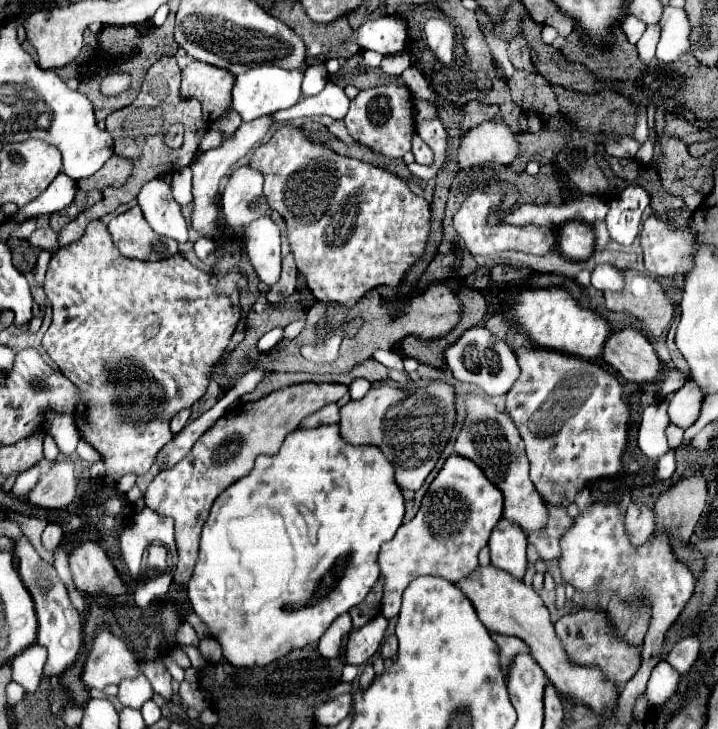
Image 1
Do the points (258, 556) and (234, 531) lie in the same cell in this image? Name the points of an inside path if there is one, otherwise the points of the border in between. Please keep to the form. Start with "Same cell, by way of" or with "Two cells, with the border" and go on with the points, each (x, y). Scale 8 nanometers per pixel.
Same cell, by way of (247, 543)

